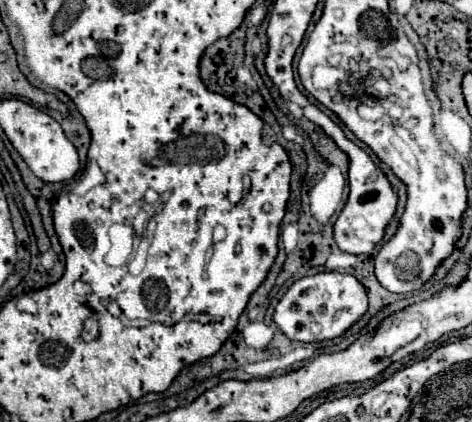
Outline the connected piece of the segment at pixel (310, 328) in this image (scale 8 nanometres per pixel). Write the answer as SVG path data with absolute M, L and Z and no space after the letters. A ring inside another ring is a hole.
M320 272L296 280L288 292L282 296L274 308L276 326L290 338L298 342L311 343L316 340L328 340L346 332L368 308L368 298L364 286L350 274L338 272ZM318 302L322 302L318 306ZM332 314L340 314L340 320L334 320Z

